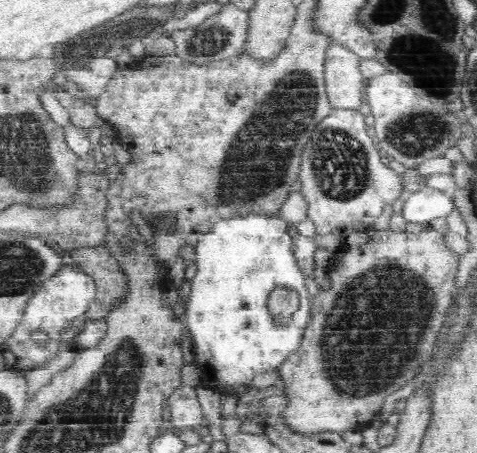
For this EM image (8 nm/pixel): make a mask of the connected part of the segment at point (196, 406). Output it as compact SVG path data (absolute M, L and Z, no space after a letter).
M181 383L172 392L168 404L171 417L165 426L170 431L178 434L184 428L198 428L203 422L203 408L198 402L195 387Z

